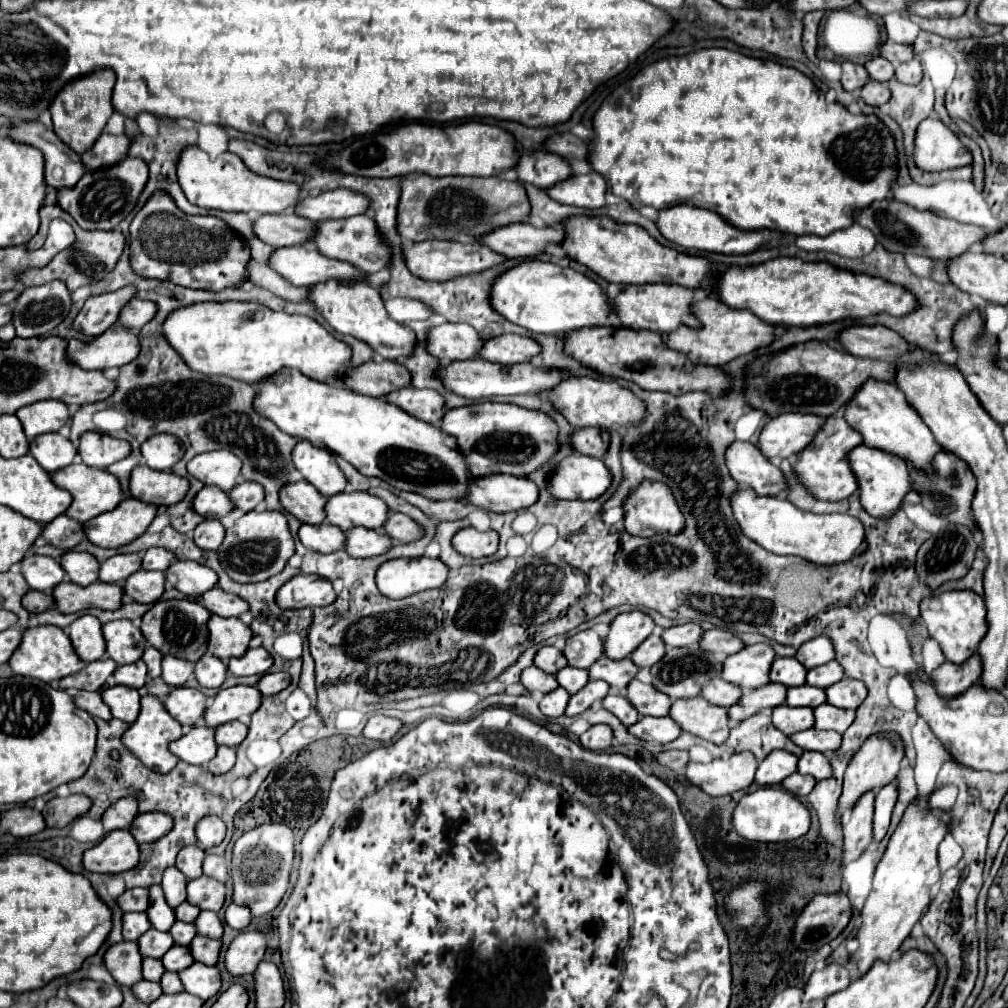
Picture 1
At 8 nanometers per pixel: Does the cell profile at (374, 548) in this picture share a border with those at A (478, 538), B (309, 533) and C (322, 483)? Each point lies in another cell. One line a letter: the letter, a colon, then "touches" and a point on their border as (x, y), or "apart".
A: apart
B: touches (344, 539)
C: apart

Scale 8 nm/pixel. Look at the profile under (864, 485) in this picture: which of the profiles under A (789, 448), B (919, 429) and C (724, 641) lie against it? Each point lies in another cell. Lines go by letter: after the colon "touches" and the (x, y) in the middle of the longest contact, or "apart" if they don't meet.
A: apart
B: touches (886, 450)
C: apart

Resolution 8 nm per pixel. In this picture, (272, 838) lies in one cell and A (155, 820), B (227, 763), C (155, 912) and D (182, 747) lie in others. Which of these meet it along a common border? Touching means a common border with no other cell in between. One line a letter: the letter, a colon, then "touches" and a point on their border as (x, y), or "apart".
A: apart
B: apart
C: apart
D: apart

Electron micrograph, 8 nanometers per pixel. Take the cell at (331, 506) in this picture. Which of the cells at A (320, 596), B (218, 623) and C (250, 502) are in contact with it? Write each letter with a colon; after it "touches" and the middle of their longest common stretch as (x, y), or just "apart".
A: apart
B: apart
C: apart

